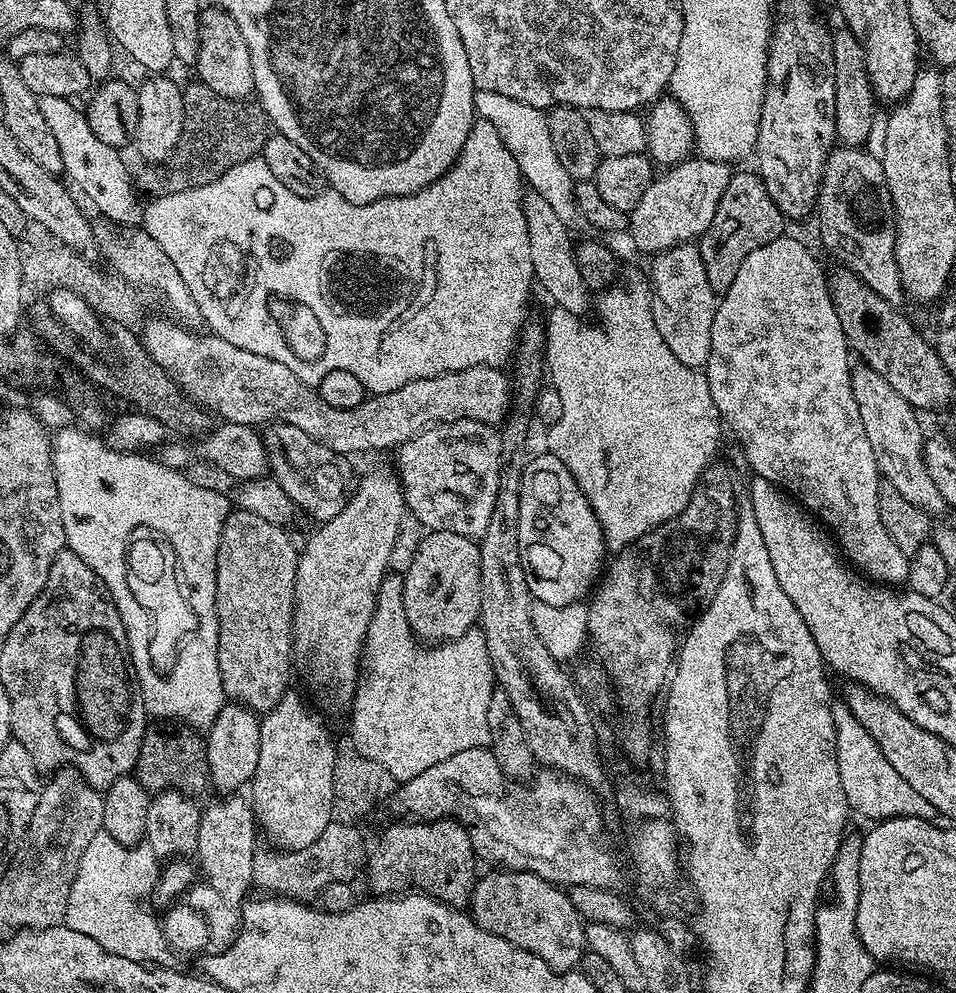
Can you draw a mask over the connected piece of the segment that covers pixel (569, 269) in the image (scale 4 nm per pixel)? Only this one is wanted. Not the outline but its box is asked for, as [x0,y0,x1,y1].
[522,190,590,318]

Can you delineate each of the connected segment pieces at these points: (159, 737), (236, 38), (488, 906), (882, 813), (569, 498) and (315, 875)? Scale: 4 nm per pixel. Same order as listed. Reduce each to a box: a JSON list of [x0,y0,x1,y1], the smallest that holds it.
[[134,722,209,798],[194,6,256,101],[470,870,586,972],[832,702,938,822],[518,456,606,606],[251,822,366,902]]

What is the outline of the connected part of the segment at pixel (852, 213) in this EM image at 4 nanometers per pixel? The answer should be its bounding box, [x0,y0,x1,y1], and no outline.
[815,146,902,302]

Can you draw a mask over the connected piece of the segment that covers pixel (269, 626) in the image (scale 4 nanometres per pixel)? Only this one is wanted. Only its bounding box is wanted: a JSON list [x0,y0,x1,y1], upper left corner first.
[216,510,297,714]

